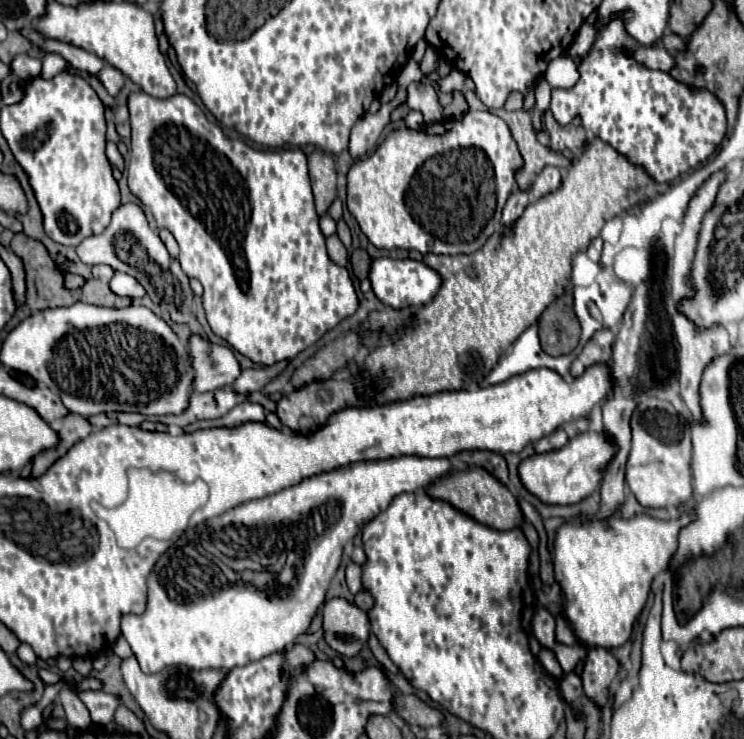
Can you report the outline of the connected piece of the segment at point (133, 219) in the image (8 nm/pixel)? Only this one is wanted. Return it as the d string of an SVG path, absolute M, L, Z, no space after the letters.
M121 204L111 218L111 224L95 236L85 238L77 248L77 256L81 262L93 266L93 264L107 264L117 272L131 274L137 278L145 288L147 294L153 298L155 304L163 304L171 320L177 324L185 324L193 316L193 290L189 286L189 278L183 274L177 258L171 258L165 244L161 242L159 234L151 230L149 220L145 216L145 210L139 204Z

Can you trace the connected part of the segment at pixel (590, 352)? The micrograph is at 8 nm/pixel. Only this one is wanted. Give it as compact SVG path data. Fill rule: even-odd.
M609 330L597 332L583 348L583 352L575 358L571 364L571 376L579 378L589 366L595 364L607 364L611 360L611 344L613 344L613 334Z

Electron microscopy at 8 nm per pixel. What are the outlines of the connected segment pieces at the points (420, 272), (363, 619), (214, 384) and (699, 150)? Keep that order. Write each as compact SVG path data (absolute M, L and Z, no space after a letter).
M375 258L371 262L371 270L369 270L369 280L371 286L377 294L377 298L385 304L385 306L393 306L397 310L397 306L413 306L419 308L421 304L427 304L439 290L441 286L441 278L435 270L431 270L427 264L417 262L417 260L395 260L395 258Z
M331 598L323 604L323 638L339 654L355 658L371 636L369 616L345 598Z
M197 334L187 340L191 366L195 372L193 390L203 394L223 386L229 386L241 372L231 348L213 344Z
M619 18L605 28L599 26L591 52L579 64L579 82L571 90L553 90L549 110L559 124L567 124L575 114L581 114L587 132L625 154L655 182L671 182L717 150L727 130L725 108L713 92L687 86L667 72L649 70L627 58L623 48L633 44Z

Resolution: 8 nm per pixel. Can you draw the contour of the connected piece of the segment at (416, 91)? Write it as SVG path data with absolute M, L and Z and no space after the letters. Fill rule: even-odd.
M413 82L407 88L407 100L405 104L411 110L419 110L425 116L425 124L433 124L441 120L443 108L437 102L437 92L431 84L425 82Z

